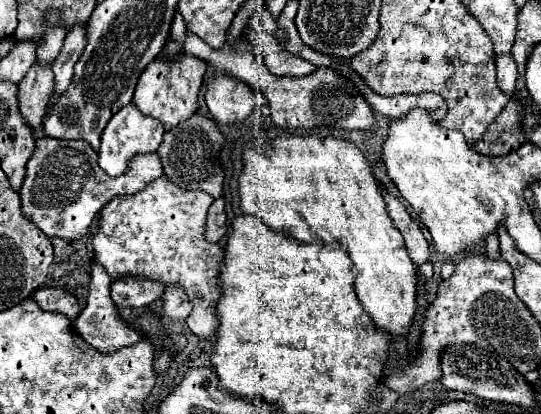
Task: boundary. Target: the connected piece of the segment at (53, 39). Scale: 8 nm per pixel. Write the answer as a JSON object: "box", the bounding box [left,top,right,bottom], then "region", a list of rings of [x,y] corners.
{"box":[38,26,66,68],"region":[[[56,26],[56,28],[48,28],[44,38],[40,40],[38,46],[38,62],[46,68],[52,68],[52,62],[58,58],[62,46],[64,46],[64,38],[66,38],[66,28],[64,26]]]}

